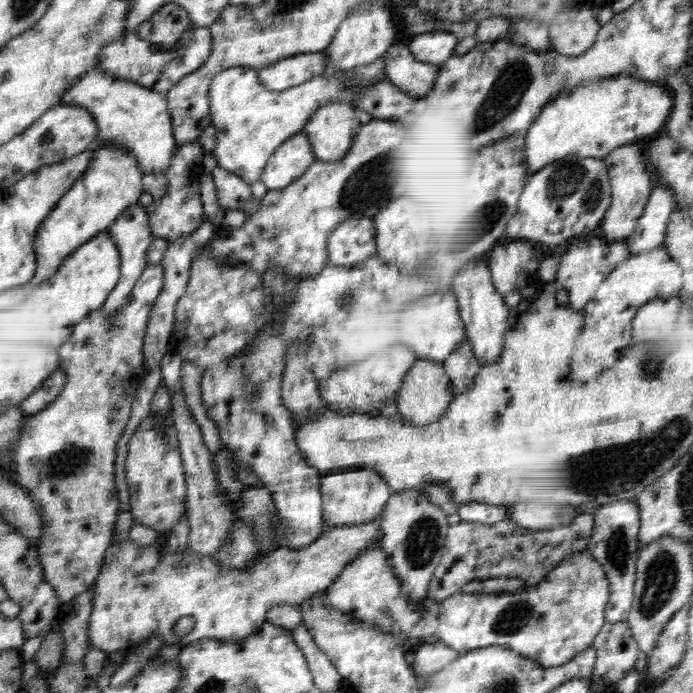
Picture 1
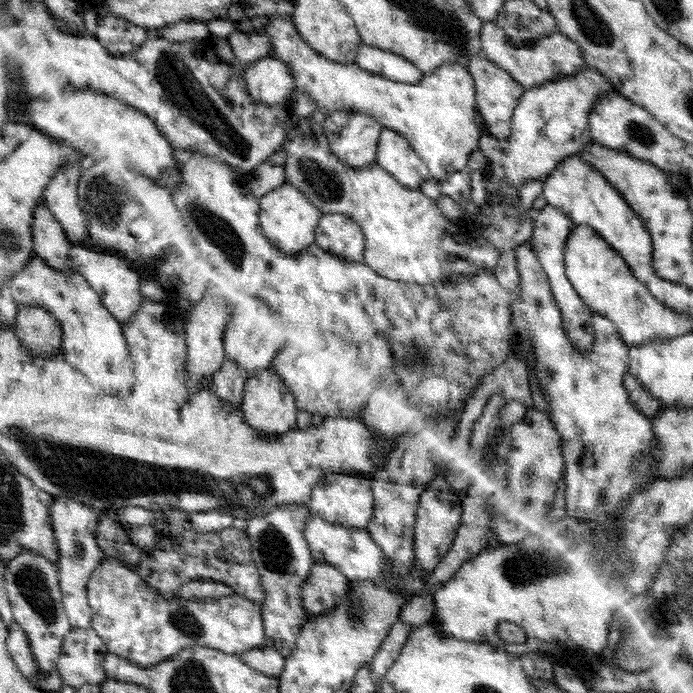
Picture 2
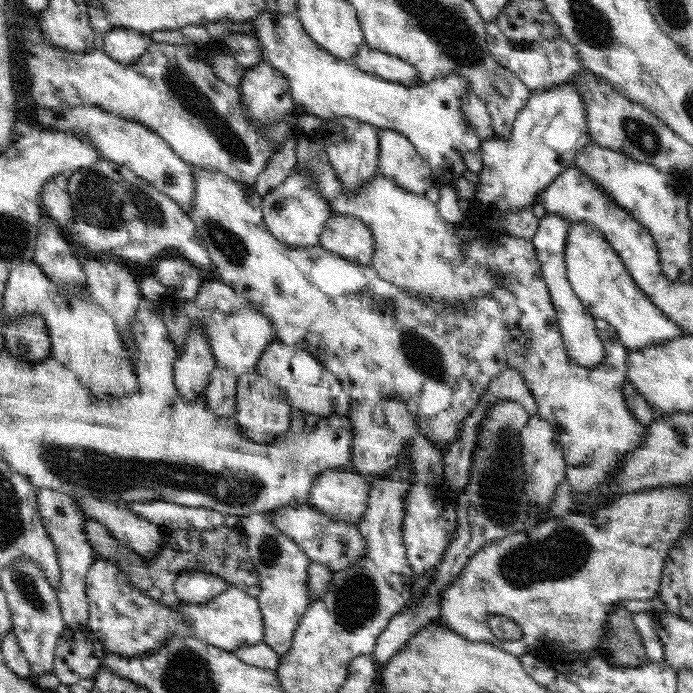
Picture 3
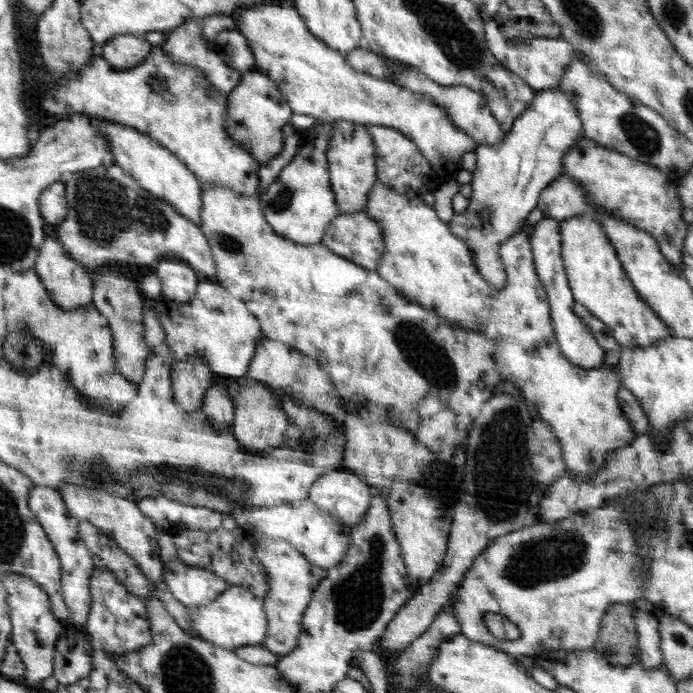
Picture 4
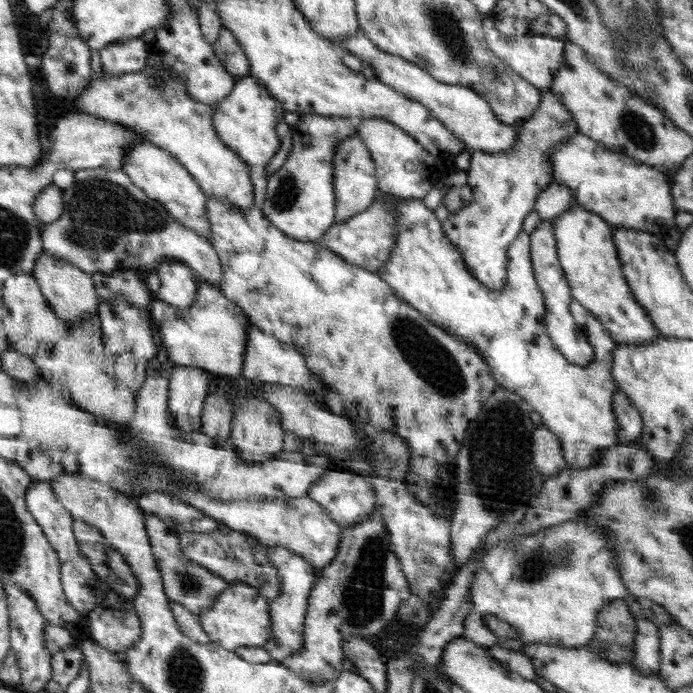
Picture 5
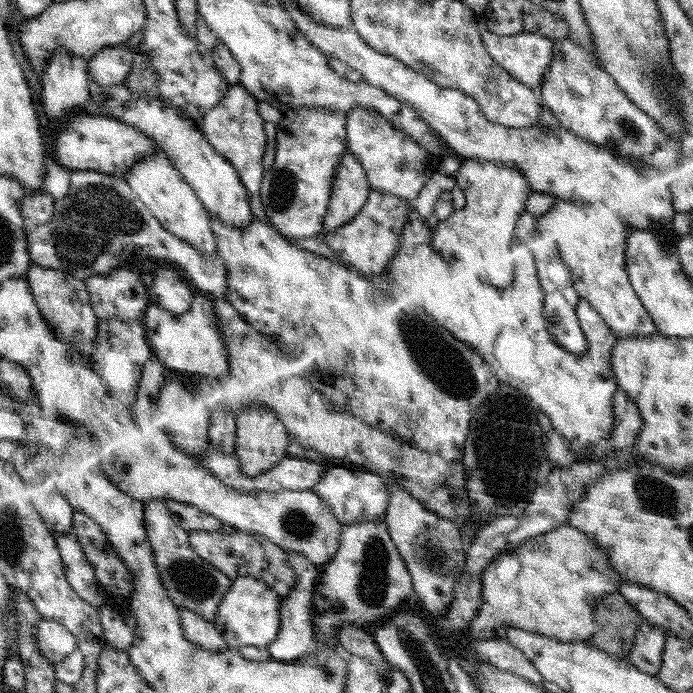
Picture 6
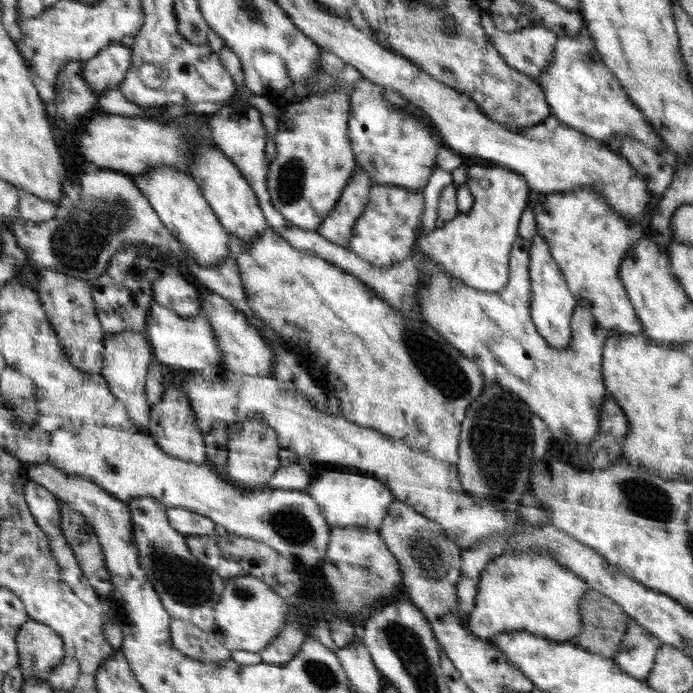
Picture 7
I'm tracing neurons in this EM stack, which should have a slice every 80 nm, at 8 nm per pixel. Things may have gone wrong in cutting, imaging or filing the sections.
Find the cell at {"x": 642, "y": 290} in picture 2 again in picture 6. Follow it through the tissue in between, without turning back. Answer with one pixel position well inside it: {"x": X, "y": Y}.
{"x": 592, "y": 242}

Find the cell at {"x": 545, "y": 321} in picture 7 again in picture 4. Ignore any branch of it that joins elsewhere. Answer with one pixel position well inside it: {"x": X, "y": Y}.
{"x": 576, "y": 343}

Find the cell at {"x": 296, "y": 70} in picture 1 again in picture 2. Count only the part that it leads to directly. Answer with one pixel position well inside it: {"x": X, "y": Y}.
{"x": 395, "y": 68}

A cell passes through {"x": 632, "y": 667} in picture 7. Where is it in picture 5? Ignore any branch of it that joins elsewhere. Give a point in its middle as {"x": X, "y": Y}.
{"x": 647, "y": 652}

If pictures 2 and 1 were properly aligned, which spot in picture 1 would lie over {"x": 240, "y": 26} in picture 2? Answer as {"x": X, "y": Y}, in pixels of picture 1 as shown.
{"x": 448, "y": 29}

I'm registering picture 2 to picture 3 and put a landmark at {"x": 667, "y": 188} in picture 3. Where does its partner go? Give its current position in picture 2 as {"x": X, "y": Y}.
{"x": 663, "y": 185}

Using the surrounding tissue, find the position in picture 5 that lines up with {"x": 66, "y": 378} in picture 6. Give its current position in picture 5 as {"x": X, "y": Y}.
{"x": 72, "y": 375}

